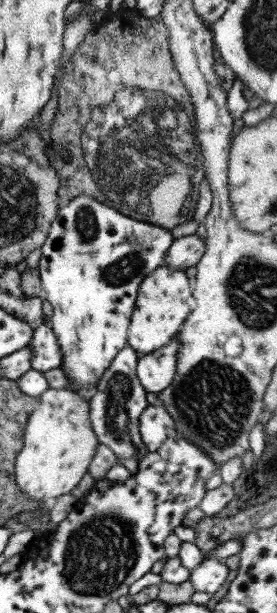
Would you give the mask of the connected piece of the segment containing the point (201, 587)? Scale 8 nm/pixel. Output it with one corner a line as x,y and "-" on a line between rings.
203,559
190,570
188,579
194,591
213,594
223,583
229,569
222,560

